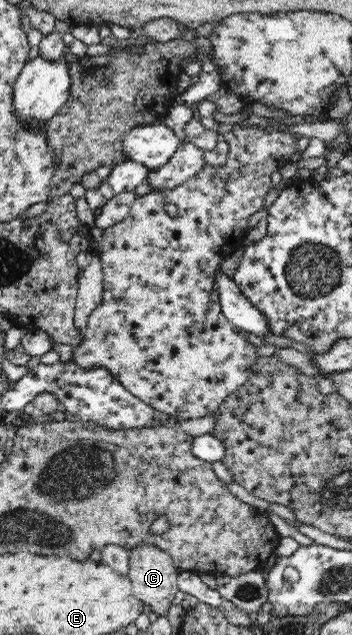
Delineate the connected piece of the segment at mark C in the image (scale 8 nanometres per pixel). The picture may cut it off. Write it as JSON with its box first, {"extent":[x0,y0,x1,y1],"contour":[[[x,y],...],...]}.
{"extent":[129,545,179,616],"contour":[[[140,545],[129,550],[129,579],[132,596],[148,606],[157,616],[166,616],[176,594],[179,571],[173,565],[172,556],[154,545]]]}

